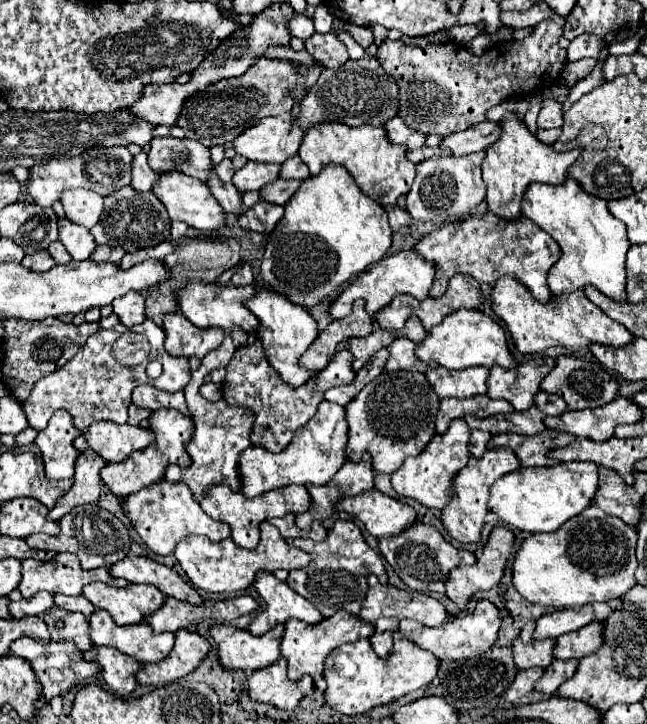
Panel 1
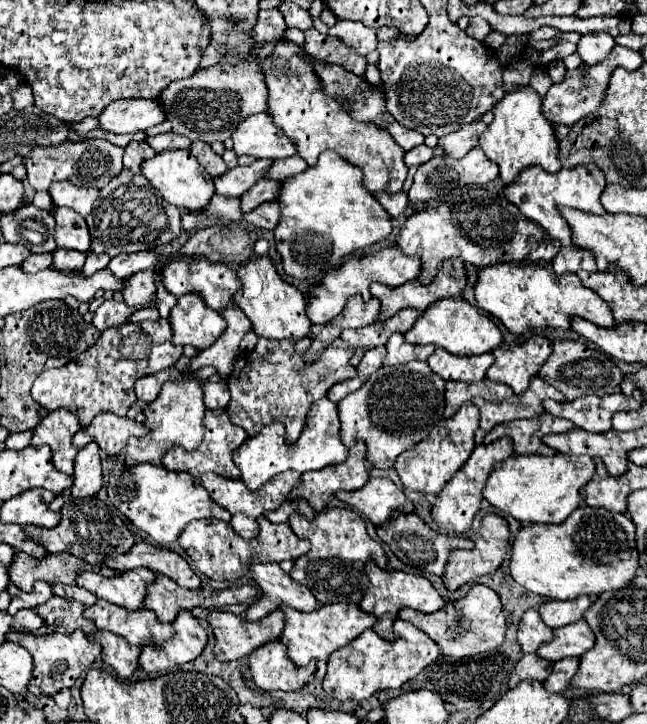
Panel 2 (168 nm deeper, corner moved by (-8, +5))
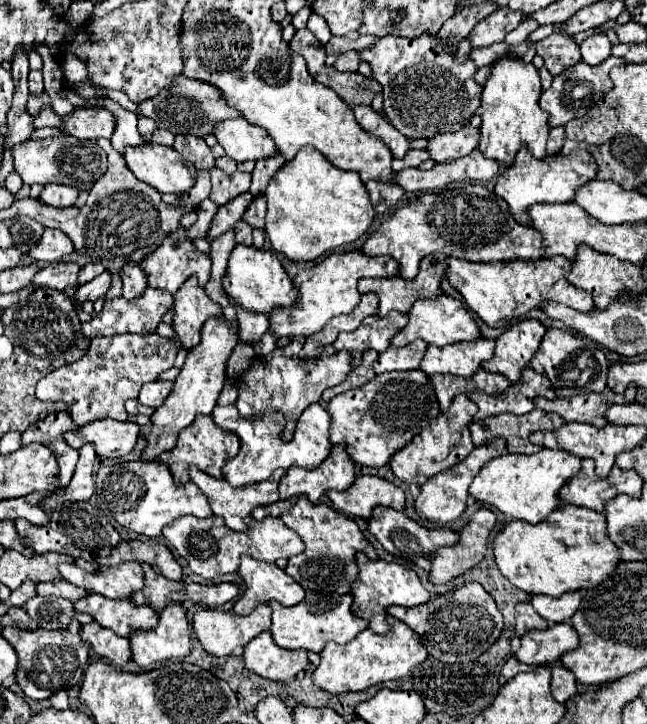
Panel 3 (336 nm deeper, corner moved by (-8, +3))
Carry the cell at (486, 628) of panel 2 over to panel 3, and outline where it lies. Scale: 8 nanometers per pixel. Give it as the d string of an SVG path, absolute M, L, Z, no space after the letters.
M468 582L446 594L440 594L426 604L404 608L388 606L386 612L406 622L422 640L428 654L440 662L472 662L486 652L502 632L502 614L494 598L476 582Z

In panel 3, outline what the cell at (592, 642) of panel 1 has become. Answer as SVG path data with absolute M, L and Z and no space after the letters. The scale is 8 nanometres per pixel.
M552 624L546 630L526 630L520 636L520 648L514 652L518 662L538 666L558 662L560 654L574 650L578 646L576 630L566 624Z

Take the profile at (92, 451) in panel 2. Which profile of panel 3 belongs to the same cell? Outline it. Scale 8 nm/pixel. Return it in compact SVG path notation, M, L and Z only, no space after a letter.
M84 444L80 448L80 458L74 470L74 476L66 488L60 492L54 492L56 500L88 500L94 494L94 480L92 480L92 464L94 464L96 452L92 450L92 444Z

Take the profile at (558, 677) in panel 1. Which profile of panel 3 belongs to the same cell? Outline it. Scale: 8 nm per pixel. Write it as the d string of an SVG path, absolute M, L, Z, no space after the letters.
M560 662L552 664L552 696L556 702L564 704L576 694L576 678L570 670L560 666Z

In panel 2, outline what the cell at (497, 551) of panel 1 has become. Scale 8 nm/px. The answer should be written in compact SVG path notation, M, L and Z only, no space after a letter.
M488 514L482 520L482 526L476 534L476 542L474 542L474 550L456 550L452 552L448 564L446 564L446 574L444 574L444 584L450 592L456 592L460 586L464 586L466 582L474 582L476 576L486 576L496 572L504 558L508 556L508 548L510 548L510 528L508 522L502 516L496 514Z

